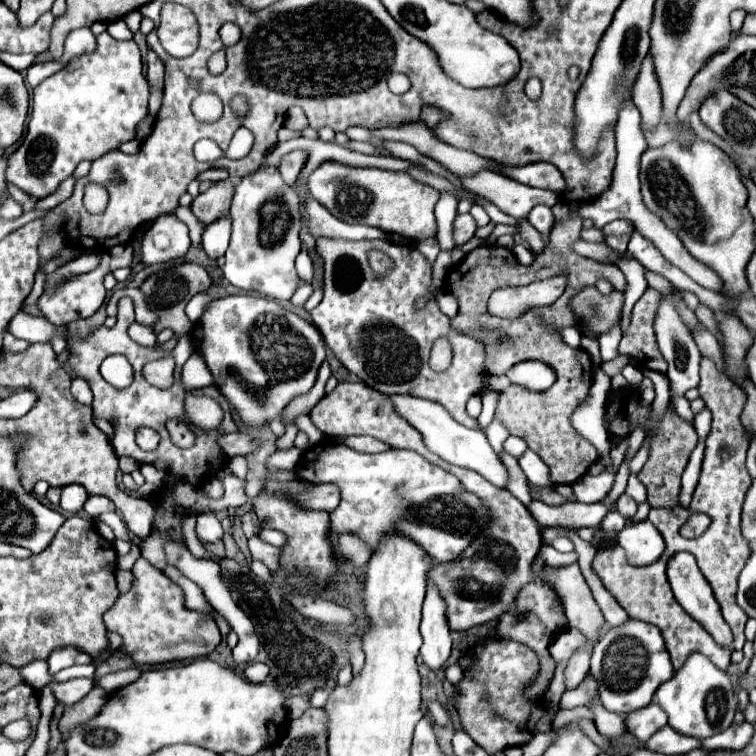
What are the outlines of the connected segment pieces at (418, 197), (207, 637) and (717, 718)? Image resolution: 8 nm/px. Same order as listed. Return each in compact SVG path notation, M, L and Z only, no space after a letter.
M324 161L310 175L308 189L320 205L324 205L334 217L346 219L346 223L378 227L386 233L398 233L414 241L428 239L436 233L434 205L438 203L440 193L424 183L414 181L404 171L360 169Z
M142 557L134 563L132 575L132 589L118 595L116 605L104 613L106 629L122 637L122 645L118 649L122 655L142 667L206 657L218 647L222 637L214 619L200 611L186 609L184 593L172 579L168 579L162 571L152 569L152 565L148 565Z
M690 653L686 663L676 671L676 675L662 683L654 693L654 701L666 711L668 725L682 735L706 739L716 733L726 731L732 725L736 713L736 695L732 677L718 669L702 653Z

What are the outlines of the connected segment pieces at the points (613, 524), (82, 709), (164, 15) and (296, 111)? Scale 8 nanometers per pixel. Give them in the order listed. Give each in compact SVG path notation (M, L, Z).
M618 511L608 513L608 515L604 517L604 521L600 523L600 527L602 527L604 531L614 531L614 533L618 533L624 525L626 525L626 517L624 517L622 513L618 513Z
M94 685L94 689L84 699L80 699L78 703L66 707L62 717L60 717L60 723L58 723L58 729L62 731L62 737L64 737L68 727L92 719L100 711L100 705L106 701L106 695L108 693L100 685Z
M167 2L160 12L158 37L172 57L188 57L198 47L198 23L190 9Z
M292 107L292 109L288 109L288 113L286 113L284 125L286 125L288 129L298 129L298 131L302 131L302 129L308 125L308 119L306 119L306 115L304 115L304 111L302 111L300 107Z

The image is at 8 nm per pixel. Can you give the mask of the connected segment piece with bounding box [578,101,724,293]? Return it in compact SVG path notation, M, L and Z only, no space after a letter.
M626 101L624 109L620 111L620 117L618 117L618 123L616 123L616 151L618 151L618 157L616 157L616 167L614 167L614 175L612 175L612 183L610 187L598 195L596 199L592 201L586 201L580 205L580 217L582 219L592 219L594 221L594 227L604 227L606 223L614 221L614 219L626 219L626 221L632 221L634 223L634 229L640 231L644 237L648 237L658 249L660 253L664 253L664 257L668 261L672 261L672 265L680 267L686 275L694 277L696 283L700 283L702 287L706 289L712 289L712 291L718 291L718 293L724 293L724 283L722 279L718 277L716 271L712 271L708 265L700 263L698 259L694 259L688 249L682 245L682 241L660 221L660 217L656 217L652 211L646 209L644 201L642 201L642 195L640 195L640 181L638 181L638 169L640 169L640 153L644 153L646 149L646 141L644 141L644 135L640 131L640 111L636 109L636 105L632 101Z

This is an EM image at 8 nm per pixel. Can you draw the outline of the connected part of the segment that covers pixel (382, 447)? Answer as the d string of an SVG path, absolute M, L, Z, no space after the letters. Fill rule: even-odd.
M348 437L344 443L356 451L364 451L364 453L384 453L390 449L386 443L382 443L374 437Z

